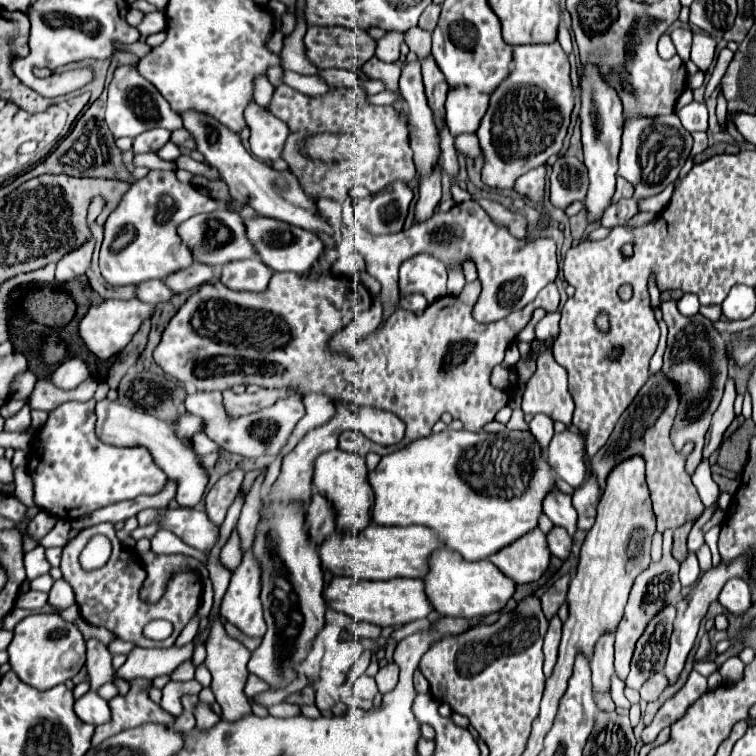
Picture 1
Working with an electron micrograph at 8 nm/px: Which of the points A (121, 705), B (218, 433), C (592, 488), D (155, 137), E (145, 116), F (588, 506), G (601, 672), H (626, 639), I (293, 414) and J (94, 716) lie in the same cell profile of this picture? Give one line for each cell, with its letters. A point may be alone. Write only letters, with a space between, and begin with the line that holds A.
A
B I
C F
D
E
G
H
J

